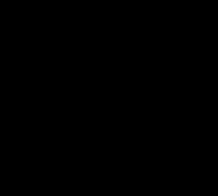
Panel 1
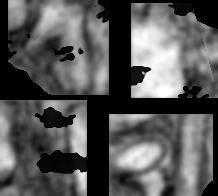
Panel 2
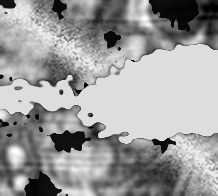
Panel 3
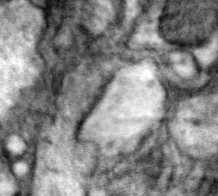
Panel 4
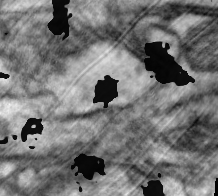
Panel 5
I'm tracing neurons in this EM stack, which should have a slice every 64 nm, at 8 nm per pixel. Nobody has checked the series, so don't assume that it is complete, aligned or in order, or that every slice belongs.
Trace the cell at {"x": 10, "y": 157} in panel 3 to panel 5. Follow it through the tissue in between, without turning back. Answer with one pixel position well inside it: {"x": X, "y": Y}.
{"x": 25, "y": 176}

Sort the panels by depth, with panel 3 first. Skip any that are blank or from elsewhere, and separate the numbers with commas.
3, 4, 5, 2

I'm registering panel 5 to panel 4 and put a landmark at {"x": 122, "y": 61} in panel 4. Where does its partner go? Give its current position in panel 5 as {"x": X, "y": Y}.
{"x": 150, "y": 103}

